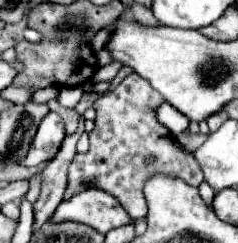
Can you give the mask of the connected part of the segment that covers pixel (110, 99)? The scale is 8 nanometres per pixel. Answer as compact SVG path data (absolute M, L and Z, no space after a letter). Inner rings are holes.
M137 73L127 75L113 91L103 93L93 103L97 119L95 129L89 133L91 147L87 153L75 155L63 199L67 201L77 195L77 189L95 187L89 183L97 183L97 189L117 197L121 207L127 209L133 219L141 219L147 213L143 181L151 173L171 173L185 179L189 185L199 185L203 181L203 173L195 157L179 149L171 131L157 121L157 107L161 103L165 103L165 99L149 85L149 81L137 77Z

